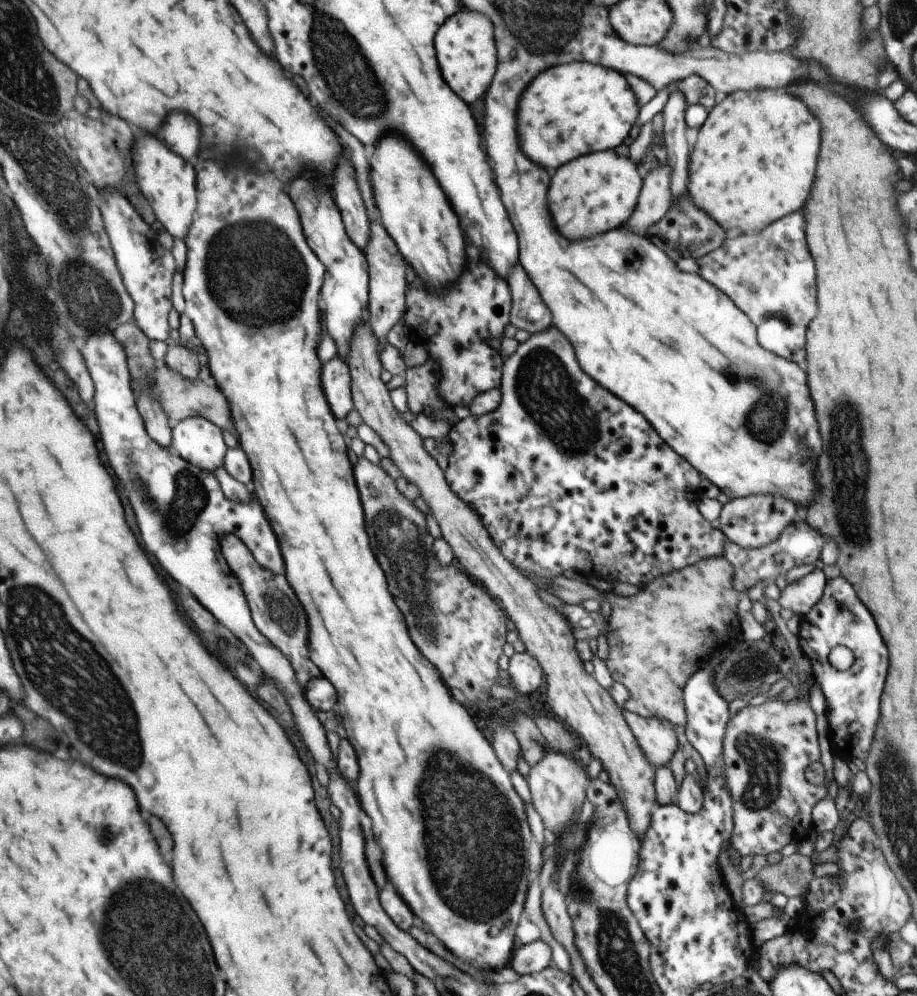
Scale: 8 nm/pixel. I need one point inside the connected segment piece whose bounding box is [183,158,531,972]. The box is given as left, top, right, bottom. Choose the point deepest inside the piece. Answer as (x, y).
(248, 259)

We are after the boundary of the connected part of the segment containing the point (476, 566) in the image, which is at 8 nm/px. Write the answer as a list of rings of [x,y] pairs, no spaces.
[[[369,320],[357,324],[351,336],[351,352],[347,354],[346,360],[351,371],[352,407],[359,422],[379,436],[389,449],[388,458],[397,467],[401,477],[417,487],[419,497],[427,503],[429,513],[439,525],[442,540],[451,548],[454,563],[459,565],[471,581],[483,586],[491,598],[502,604],[526,652],[543,662],[543,674],[547,674],[545,700],[549,708],[556,717],[561,718],[562,724],[577,732],[585,741],[591,756],[599,760],[602,770],[609,776],[609,783],[617,790],[618,798],[627,811],[630,827],[640,840],[650,825],[653,809],[657,806],[654,767],[638,746],[622,708],[613,702],[607,690],[599,686],[592,675],[585,673],[581,656],[574,646],[571,626],[557,612],[558,607],[541,602],[535,582],[503,558],[485,531],[478,514],[450,490],[437,462],[425,452],[423,440],[391,406],[387,390],[379,380],[381,364],[377,350],[379,342],[371,332]]]

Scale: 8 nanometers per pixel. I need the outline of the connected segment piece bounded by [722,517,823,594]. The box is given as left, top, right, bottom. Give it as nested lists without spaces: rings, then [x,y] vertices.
[[[796,517],[788,526],[783,528],[775,541],[763,547],[749,549],[727,540],[726,548],[722,551],[722,558],[725,558],[733,567],[733,588],[741,594],[746,589],[751,589],[755,584],[759,584],[761,580],[763,582],[767,580],[767,583],[771,584],[769,580],[775,580],[777,576],[783,576],[793,566],[813,565],[815,560],[819,558],[821,546],[823,546],[821,536],[815,532],[813,527],[807,524],[806,520],[799,520]]]

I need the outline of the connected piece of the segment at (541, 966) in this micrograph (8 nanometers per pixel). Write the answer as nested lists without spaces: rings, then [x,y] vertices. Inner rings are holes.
[[[541,940],[519,946],[515,950],[515,962],[511,962],[511,968],[517,975],[539,973],[551,965],[551,948]]]

